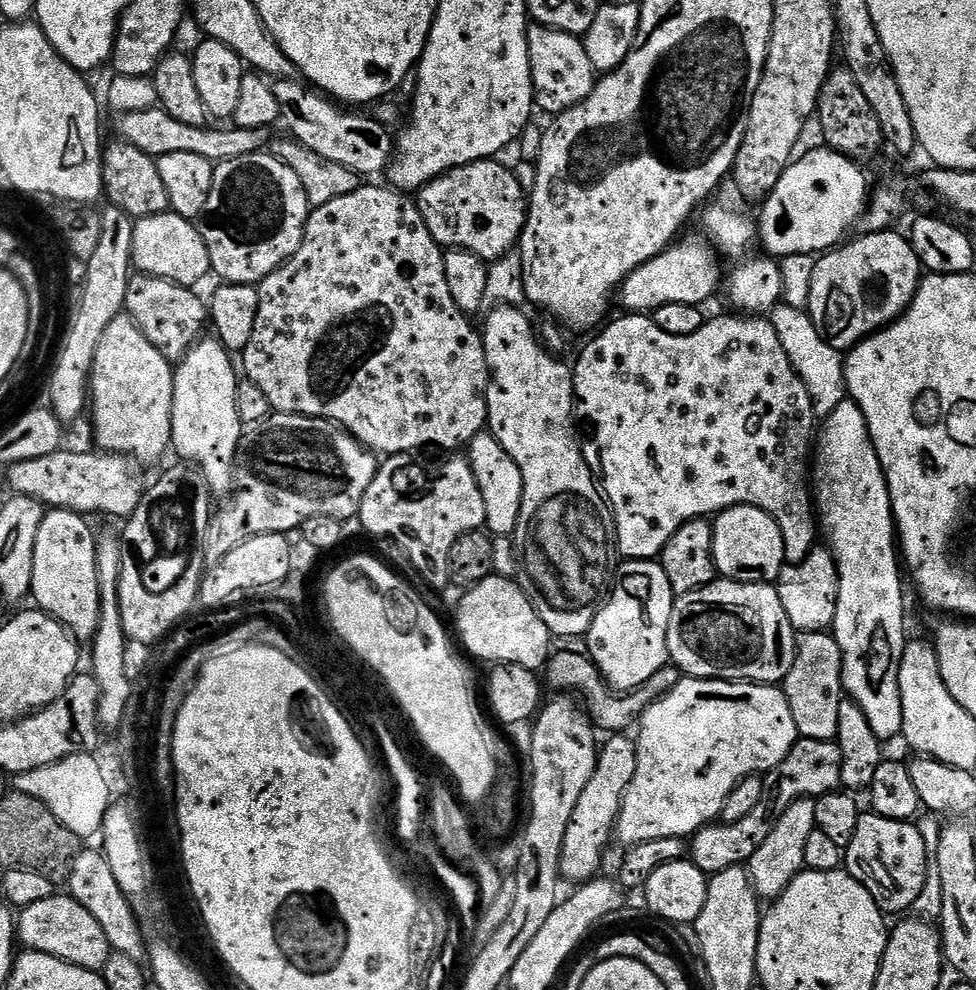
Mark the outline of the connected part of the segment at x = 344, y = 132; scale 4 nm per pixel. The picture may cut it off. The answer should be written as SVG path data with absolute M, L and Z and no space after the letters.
M299 79L275 81L272 84L272 89L278 100L282 124L285 124L292 131L289 133L299 140L302 146L314 150L314 154L322 154L322 158L330 158L330 162L338 162L338 166L346 166L346 170L354 170L361 178L376 178L379 172L381 175L387 169L394 151L394 136L393 133L388 133L391 131L385 125L377 122L371 115L359 116L356 113L359 111L345 110Z

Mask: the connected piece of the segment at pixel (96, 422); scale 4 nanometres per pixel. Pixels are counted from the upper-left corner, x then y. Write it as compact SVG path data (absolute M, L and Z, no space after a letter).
M128 315L114 318L98 342L92 367L90 416L92 412L95 447L105 453L123 453L144 466L162 459L172 443L173 402L173 365L150 346L146 334Z

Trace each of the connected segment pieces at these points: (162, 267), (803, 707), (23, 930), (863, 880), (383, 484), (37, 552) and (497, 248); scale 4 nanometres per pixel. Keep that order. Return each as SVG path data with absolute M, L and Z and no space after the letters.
M171 210L154 212L135 221L132 266L137 273L169 280L184 288L196 286L199 280L206 279L212 272L210 254L206 242L202 242L199 227Z
M831 631L799 633L796 657L782 687L786 702L790 702L790 714L794 714L796 731L803 739L835 741L838 734L838 706L842 699L841 666L840 647Z
M57 894L43 902L34 902L34 906L19 909L16 934L27 951L50 954L91 972L103 973L106 962L114 954L94 914L90 914L90 910L86 910L86 906L79 904L71 894Z
M868 810L858 818L850 846L843 849L842 864L859 884L870 890L881 912L908 912L926 885L930 853L915 823L882 818Z
M400 452L396 456L389 456L376 469L376 477L374 482L370 482L370 490L366 490L366 494L360 503L358 513L358 521L368 532L373 532L376 536L389 536L390 539L396 540L396 544L402 551L408 555L408 560L414 567L420 571L420 576L432 588L449 587L450 577L448 574L448 559L450 558L450 550L454 546L454 542L458 542L458 538L462 538L462 534L467 532L475 532L485 527L484 519L486 518L486 506L482 502L482 490L478 490L478 482L472 473L472 467L468 465L467 459L460 454L452 454L449 460L432 460L429 464L423 464L417 457L410 452Z
M68 509L45 511L42 526L38 526L38 539L34 541L34 578L30 593L39 611L52 616L80 642L90 642L96 637L100 621L98 536L92 533L87 522L83 515Z
M499 159L479 160L455 168L418 192L418 207L430 234L445 249L461 248L486 262L501 260L517 247L529 201L526 188Z

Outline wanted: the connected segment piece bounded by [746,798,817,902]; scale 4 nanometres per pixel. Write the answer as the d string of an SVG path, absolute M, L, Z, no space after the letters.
M812 798L794 801L776 819L776 825L772 827L770 834L766 834L766 842L762 842L758 850L754 850L746 865L747 874L752 880L752 889L761 901L775 900L786 890L786 886L790 886L790 882L794 882L798 873L805 871L806 841L816 827L816 800Z

